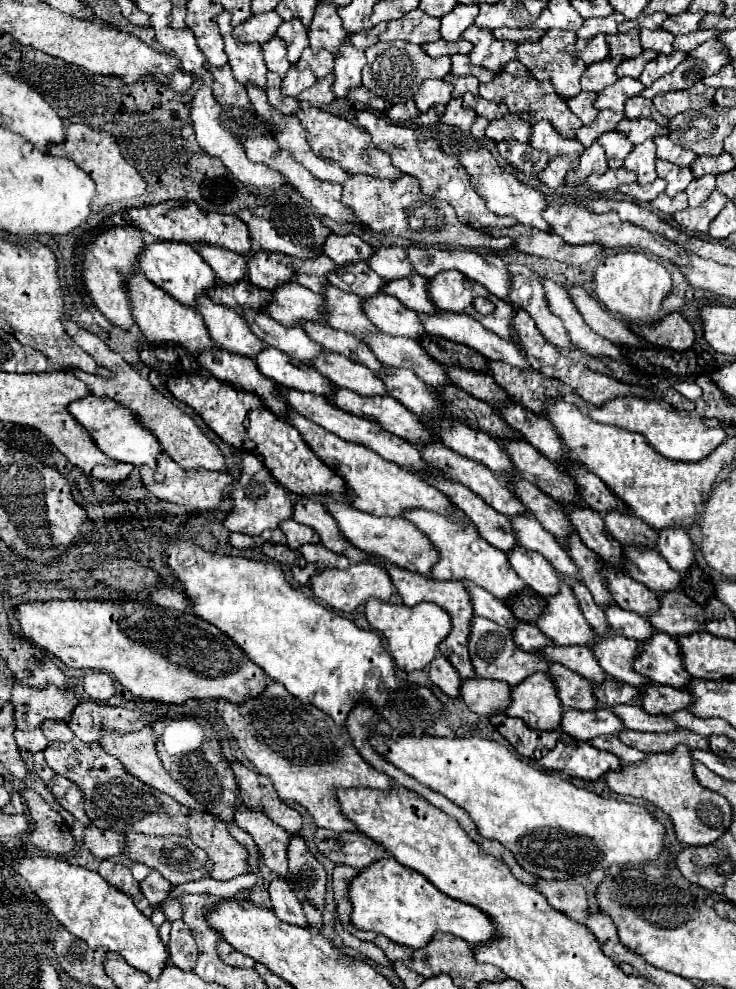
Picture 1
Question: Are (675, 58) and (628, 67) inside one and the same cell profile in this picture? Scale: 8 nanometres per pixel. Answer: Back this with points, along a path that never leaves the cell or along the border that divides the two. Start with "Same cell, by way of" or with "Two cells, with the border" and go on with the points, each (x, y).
Two cells, with the border (640, 79), (646, 64), (659, 55)

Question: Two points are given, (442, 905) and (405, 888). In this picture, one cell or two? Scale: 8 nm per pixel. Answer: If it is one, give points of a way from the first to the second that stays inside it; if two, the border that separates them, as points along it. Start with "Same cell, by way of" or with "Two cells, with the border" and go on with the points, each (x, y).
Same cell, by way of (423, 901)

